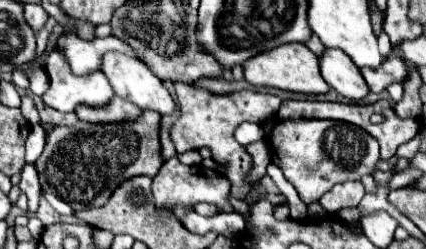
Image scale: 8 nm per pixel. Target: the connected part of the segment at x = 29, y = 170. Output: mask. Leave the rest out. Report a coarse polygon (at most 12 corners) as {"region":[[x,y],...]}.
{"region":[[35,165],[23,167],[19,187],[29,199],[35,213],[41,187]]}

